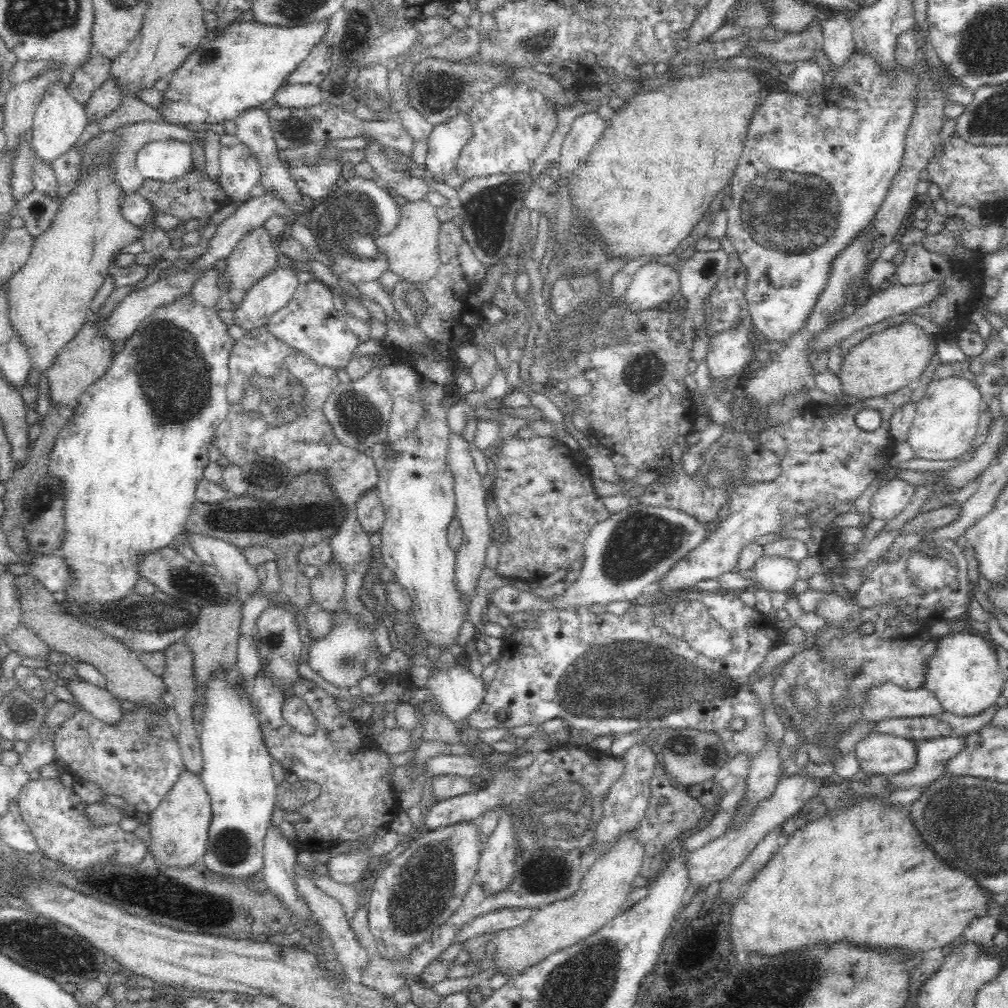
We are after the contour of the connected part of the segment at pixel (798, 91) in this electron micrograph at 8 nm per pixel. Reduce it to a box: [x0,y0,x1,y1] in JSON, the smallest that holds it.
[788,59,825,95]

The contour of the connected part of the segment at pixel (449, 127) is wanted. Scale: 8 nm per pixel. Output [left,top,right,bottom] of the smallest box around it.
[425,112,474,182]

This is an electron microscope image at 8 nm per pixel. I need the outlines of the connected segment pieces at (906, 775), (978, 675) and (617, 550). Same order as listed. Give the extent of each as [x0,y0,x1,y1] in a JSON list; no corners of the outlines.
[[884,736,965,790],[923,632,1006,717],[490,502,705,616]]

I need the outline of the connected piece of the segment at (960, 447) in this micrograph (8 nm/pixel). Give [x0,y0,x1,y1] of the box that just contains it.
[907,377,983,460]

